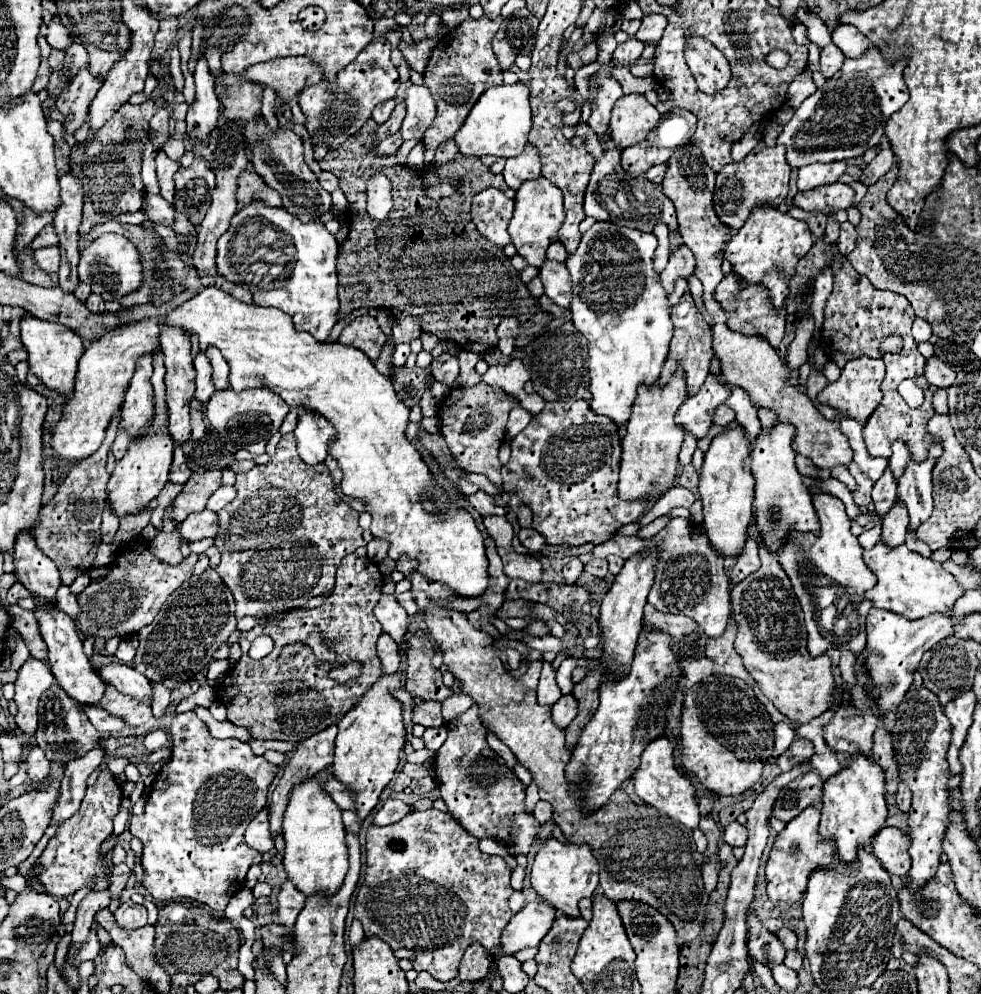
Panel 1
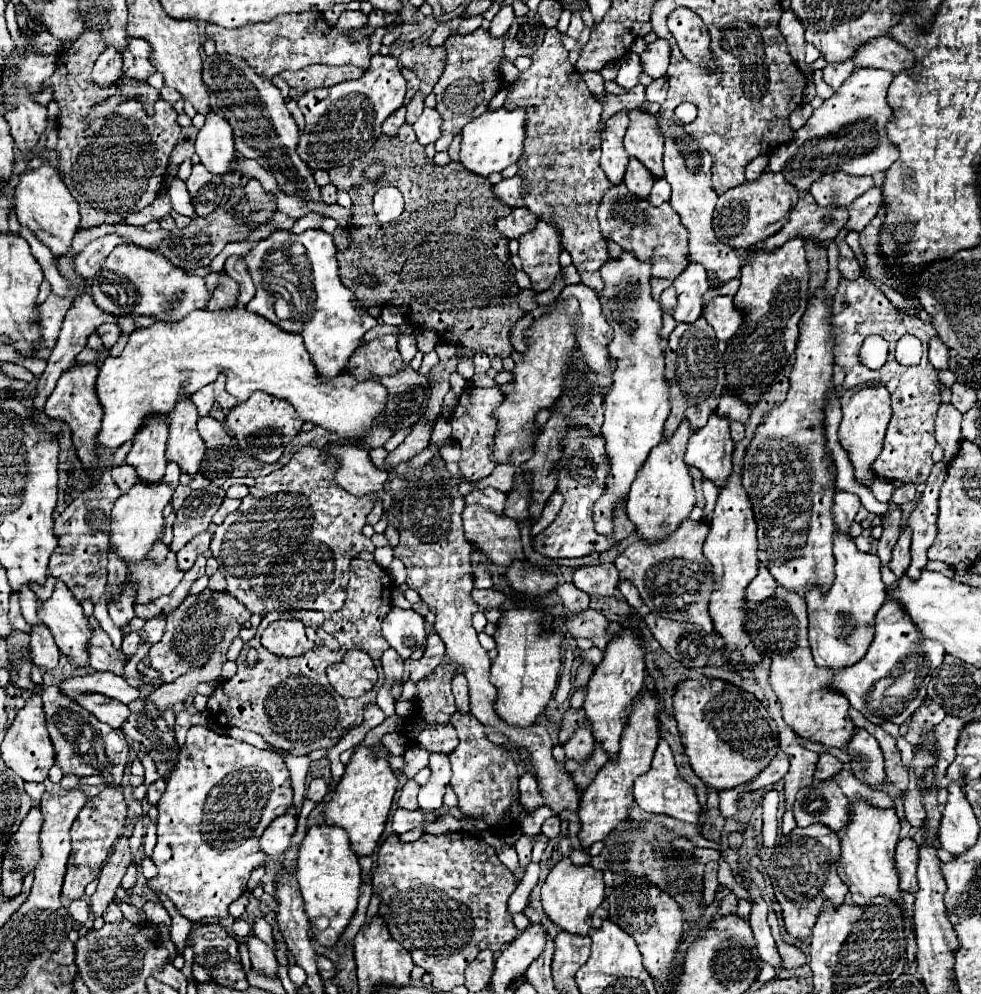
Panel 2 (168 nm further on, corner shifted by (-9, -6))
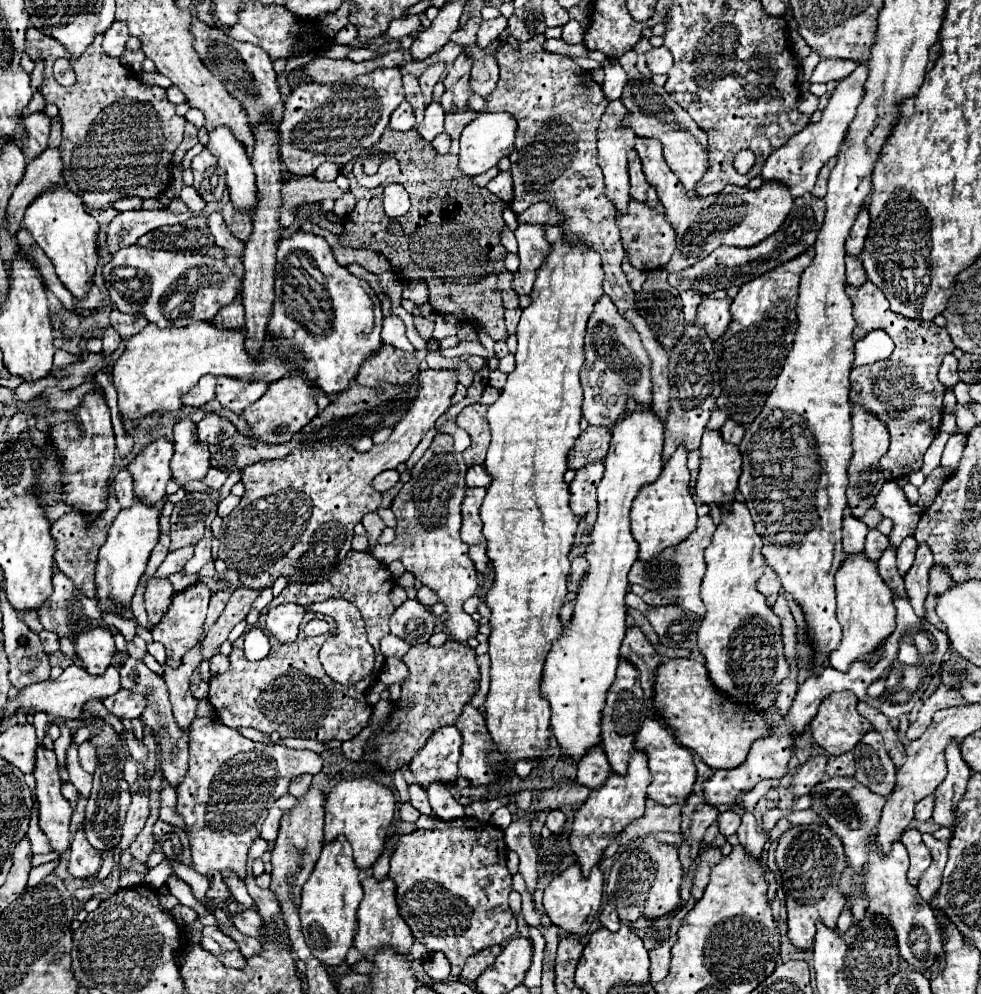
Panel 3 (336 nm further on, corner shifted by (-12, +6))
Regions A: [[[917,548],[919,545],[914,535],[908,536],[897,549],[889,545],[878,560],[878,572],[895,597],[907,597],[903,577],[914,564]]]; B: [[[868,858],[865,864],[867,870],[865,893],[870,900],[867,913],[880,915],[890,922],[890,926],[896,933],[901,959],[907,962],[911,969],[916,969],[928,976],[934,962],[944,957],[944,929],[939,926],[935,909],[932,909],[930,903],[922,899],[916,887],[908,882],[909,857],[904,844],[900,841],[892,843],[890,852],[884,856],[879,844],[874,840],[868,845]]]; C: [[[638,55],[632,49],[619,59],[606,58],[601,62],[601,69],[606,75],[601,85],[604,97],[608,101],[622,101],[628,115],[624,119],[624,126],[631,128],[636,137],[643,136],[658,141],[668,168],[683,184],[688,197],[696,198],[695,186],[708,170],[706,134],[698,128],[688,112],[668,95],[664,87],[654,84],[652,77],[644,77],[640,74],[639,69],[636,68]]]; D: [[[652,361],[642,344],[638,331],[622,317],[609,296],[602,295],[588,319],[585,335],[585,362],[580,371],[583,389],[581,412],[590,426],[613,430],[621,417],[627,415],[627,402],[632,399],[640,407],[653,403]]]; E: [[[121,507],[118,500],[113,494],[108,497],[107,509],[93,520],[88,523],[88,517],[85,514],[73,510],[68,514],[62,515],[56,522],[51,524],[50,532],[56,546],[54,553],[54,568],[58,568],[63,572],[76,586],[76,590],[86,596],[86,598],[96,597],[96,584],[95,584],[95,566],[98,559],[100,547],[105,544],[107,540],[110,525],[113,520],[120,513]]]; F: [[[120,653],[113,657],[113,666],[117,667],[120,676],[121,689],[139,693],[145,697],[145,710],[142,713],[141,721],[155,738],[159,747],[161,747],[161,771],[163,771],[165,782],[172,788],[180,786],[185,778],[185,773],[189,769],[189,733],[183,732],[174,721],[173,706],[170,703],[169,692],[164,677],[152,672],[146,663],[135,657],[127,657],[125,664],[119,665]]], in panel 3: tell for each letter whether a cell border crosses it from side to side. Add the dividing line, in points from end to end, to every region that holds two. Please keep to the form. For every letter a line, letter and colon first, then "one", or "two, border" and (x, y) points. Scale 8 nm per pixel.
A: two, border (897, 549), (895, 567), (902, 577)
B: one
C: two, border (618, 59), (618, 63), (628, 76), (619, 99)
D: one
E: one
F: one

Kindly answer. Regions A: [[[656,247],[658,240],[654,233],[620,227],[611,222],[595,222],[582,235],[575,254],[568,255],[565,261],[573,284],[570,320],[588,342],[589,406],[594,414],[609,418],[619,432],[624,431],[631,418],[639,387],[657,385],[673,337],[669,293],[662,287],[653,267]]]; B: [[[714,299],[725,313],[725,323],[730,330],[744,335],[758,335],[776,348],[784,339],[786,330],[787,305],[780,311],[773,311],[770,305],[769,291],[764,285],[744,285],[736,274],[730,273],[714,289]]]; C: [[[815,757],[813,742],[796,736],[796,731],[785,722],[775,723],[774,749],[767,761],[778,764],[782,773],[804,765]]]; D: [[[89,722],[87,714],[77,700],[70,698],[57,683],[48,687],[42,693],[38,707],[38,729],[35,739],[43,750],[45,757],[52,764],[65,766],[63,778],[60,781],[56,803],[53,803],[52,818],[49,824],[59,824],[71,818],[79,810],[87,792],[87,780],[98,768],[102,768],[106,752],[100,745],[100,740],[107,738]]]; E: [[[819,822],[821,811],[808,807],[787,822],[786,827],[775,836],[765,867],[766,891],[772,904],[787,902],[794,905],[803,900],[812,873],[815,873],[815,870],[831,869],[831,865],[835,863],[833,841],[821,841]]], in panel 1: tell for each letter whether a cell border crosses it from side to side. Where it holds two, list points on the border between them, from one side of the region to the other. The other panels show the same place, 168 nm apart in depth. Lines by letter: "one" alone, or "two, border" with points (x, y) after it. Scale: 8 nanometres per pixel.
A: one
B: one
C: two, border (796, 736), (776, 759), (776, 762)
D: two, border (101, 748), (92, 749), (85, 756), (78, 757), (64, 765)
E: one

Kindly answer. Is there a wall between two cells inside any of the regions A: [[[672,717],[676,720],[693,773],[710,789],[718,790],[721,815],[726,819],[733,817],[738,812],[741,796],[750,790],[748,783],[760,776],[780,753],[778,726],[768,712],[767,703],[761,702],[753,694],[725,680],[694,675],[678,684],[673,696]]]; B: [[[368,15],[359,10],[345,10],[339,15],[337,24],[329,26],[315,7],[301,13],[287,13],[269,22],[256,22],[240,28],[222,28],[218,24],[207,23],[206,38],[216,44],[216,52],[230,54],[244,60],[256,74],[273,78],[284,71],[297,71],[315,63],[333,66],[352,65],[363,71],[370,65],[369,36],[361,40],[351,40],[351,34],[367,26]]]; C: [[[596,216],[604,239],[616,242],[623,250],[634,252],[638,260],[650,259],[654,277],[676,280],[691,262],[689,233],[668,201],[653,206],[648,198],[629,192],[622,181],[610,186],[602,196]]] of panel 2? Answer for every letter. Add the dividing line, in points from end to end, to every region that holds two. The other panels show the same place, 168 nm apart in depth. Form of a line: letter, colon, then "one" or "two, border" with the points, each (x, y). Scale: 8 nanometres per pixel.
A: two, border (747, 784), (744, 783), (718, 791)
B: one
C: one

